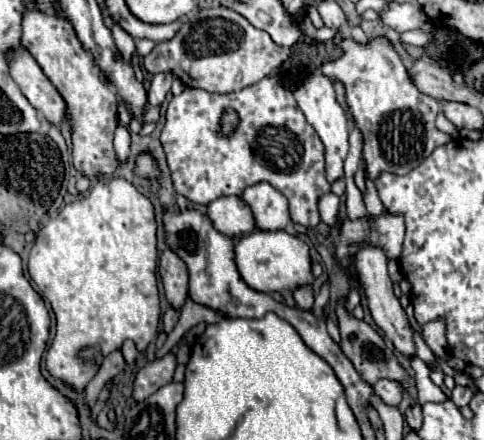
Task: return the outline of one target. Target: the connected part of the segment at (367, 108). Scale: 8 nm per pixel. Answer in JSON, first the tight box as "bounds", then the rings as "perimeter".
{"bounds":[322,36,452,180],"perimeter":[[[374,36],[366,44],[354,38],[342,38],[338,46],[342,56],[324,64],[322,74],[332,82],[342,82],[346,88],[348,114],[364,134],[362,158],[366,162],[366,178],[376,180],[382,172],[408,174],[426,160],[434,148],[452,140],[452,136],[434,126],[440,104],[416,88],[400,54],[386,36]]]}

